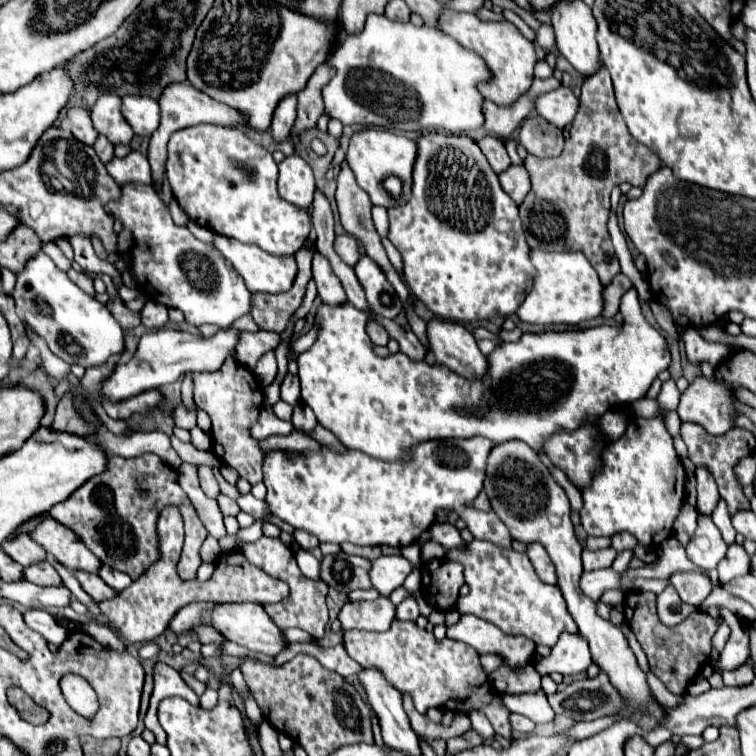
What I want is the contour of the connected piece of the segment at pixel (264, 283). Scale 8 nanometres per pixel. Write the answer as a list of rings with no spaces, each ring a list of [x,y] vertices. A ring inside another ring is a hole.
[[[214,234],[214,246],[222,252],[222,256],[226,260],[232,262],[234,270],[244,278],[244,284],[248,286],[250,292],[278,294],[278,292],[288,290],[292,286],[294,278],[296,278],[296,260],[294,260],[294,256],[272,256],[272,254],[260,250],[258,246],[242,244],[242,242],[234,240],[234,238],[218,236],[218,234]]]

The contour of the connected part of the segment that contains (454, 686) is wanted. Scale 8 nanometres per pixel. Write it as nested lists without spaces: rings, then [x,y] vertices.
[[[394,620],[386,632],[366,632],[366,630],[348,630],[344,632],[344,646],[348,654],[360,666],[376,666],[396,686],[400,692],[412,696],[414,706],[420,714],[426,714],[430,708],[446,708],[452,712],[472,712],[482,710],[492,722],[496,734],[510,738],[508,710],[500,704],[500,698],[492,692],[490,682],[480,666],[480,656],[472,646],[444,638],[436,642],[434,634],[420,630],[414,622]]]

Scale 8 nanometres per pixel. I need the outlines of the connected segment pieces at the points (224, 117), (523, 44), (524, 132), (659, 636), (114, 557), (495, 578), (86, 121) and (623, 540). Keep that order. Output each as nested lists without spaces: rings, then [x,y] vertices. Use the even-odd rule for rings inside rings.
[[[170,84],[164,90],[164,94],[162,94],[162,98],[158,102],[160,102],[160,110],[162,110],[160,112],[160,126],[152,134],[150,148],[148,148],[148,160],[150,160],[150,166],[152,166],[152,178],[154,178],[154,182],[162,182],[164,166],[166,166],[166,144],[168,144],[170,136],[176,130],[182,130],[182,128],[188,128],[188,126],[196,126],[196,124],[216,124],[216,126],[244,130],[246,124],[248,124],[248,116],[244,112],[234,110],[228,104],[212,100],[208,94],[196,90],[190,84]]]
[[[442,8],[436,28],[452,36],[464,48],[476,52],[486,62],[490,70],[490,80],[480,82],[480,94],[486,100],[492,100],[498,106],[510,106],[530,90],[530,84],[534,80],[534,64],[536,64],[534,44],[526,40],[512,22],[488,22],[488,20],[480,20],[476,14]]]
[[[530,116],[520,126],[520,144],[528,150],[528,154],[548,158],[562,152],[564,138],[560,128],[550,126],[550,122],[540,116]]]
[[[628,592],[624,598],[624,616],[626,622],[630,624],[632,632],[636,634],[638,642],[642,644],[642,650],[648,656],[650,672],[672,692],[672,694],[684,694],[688,687],[690,678],[698,674],[702,668],[702,660],[708,660],[710,646],[712,646],[712,636],[718,628],[718,620],[714,620],[710,614],[704,612],[694,612],[690,614],[684,622],[680,622],[674,628],[668,628],[660,624],[658,614],[656,614],[656,596],[654,592]],[[672,634],[678,634],[680,640],[676,642]]]
[[[142,454],[138,458],[110,458],[106,472],[84,482],[80,490],[68,496],[68,500],[60,502],[60,506],[54,506],[50,516],[74,530],[102,564],[126,572],[132,580],[136,580],[158,558],[156,518],[158,512],[170,504],[180,508],[186,524],[186,540],[177,563],[177,572],[183,580],[195,579],[196,570],[202,564],[200,546],[208,532],[190,498],[180,488],[178,472],[164,464],[156,454]]]
[[[474,540],[468,544],[466,552],[450,550],[448,558],[464,564],[466,584],[474,592],[458,600],[456,610],[460,614],[474,614],[496,624],[504,634],[522,634],[536,644],[550,648],[558,642],[558,636],[562,632],[578,634],[578,626],[566,610],[560,588],[544,584],[526,554],[520,554],[516,550],[502,550],[490,542]]]
[[[72,106],[72,108],[66,112],[66,116],[68,116],[70,124],[72,124],[70,132],[74,134],[74,138],[76,138],[78,142],[86,142],[88,146],[92,146],[92,144],[96,142],[96,138],[98,138],[98,132],[96,132],[94,126],[92,126],[90,112],[88,112],[86,108],[82,108],[82,106]]]
[[[620,532],[620,534],[614,534],[614,536],[612,536],[612,546],[614,546],[618,552],[622,552],[622,550],[626,550],[626,548],[634,550],[634,548],[638,546],[638,540],[636,540],[632,534],[628,534],[628,532]]]

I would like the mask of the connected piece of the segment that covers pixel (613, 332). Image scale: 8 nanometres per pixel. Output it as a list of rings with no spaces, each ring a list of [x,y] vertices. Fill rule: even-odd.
[[[362,256],[354,266],[354,272],[364,286],[370,310],[356,310],[350,302],[340,306],[322,304],[314,316],[314,324],[318,326],[316,342],[310,350],[302,352],[296,362],[302,384],[302,402],[314,410],[318,422],[332,430],[346,448],[362,450],[372,458],[394,462],[406,458],[408,450],[424,440],[472,436],[484,436],[494,444],[522,440],[538,454],[544,454],[544,442],[552,434],[558,430],[566,430],[568,434],[576,432],[580,426],[598,422],[598,418],[608,410],[624,408],[644,398],[656,376],[670,366],[668,344],[664,336],[646,322],[636,288],[632,286],[621,299],[619,311],[623,316],[622,326],[604,324],[588,330],[522,334],[518,342],[504,342],[492,350],[484,378],[470,378],[468,384],[468,378],[448,370],[442,364],[432,366],[424,361],[413,361],[400,351],[387,358],[376,356],[374,344],[366,334],[366,324],[374,316],[394,320],[402,312],[402,304],[372,258]],[[382,298],[390,298],[390,306],[386,306]]]

